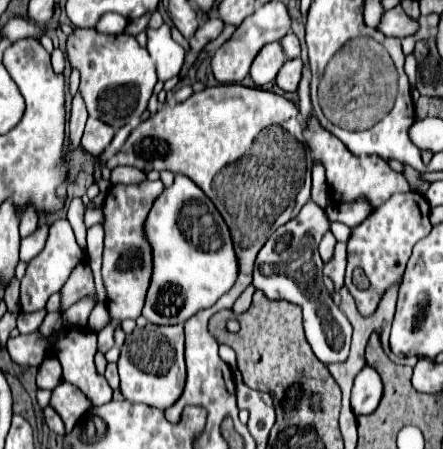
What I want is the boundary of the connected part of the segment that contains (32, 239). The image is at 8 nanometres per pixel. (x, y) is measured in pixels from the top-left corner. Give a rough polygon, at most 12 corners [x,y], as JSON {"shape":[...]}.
{"shape":[[48,227],[22,239],[20,261],[30,263],[44,249]]}

